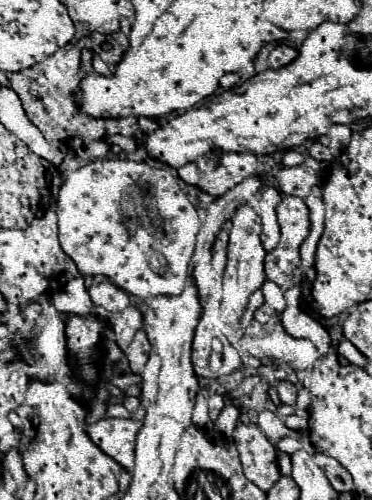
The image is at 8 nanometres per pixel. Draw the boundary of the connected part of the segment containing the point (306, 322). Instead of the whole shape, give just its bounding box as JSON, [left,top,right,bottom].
[278,290,331,346]

